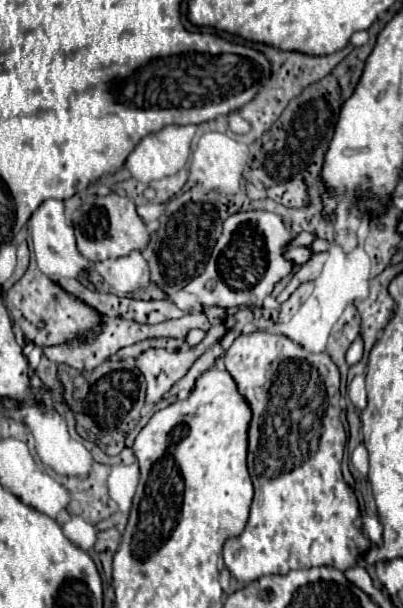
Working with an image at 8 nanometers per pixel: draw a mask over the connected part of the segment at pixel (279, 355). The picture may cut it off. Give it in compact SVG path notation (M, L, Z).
M254 331L234 341L224 355L224 365L252 409L248 471L254 483L254 501L246 529L224 543L224 563L230 573L236 581L250 583L264 575L286 575L292 569L328 565L346 571L352 565L362 565L370 539L354 525L360 517L358 499L340 471L346 431L340 421L340 371L334 361L328 353L310 353L288 337Z

